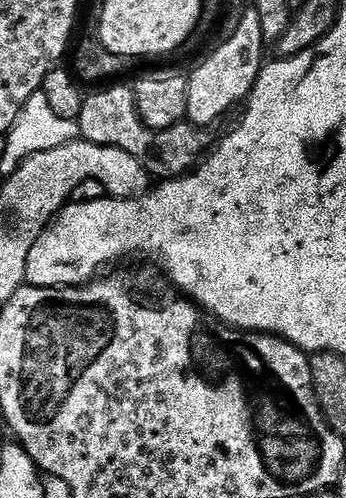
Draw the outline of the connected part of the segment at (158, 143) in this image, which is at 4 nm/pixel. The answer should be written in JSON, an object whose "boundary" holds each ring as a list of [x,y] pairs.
{"boundary":[[[116,82],[101,88],[104,88],[101,92],[96,92],[93,96],[91,93],[84,97],[82,114],[78,121],[83,139],[90,141],[91,144],[126,150],[126,154],[141,160],[145,168],[149,170],[155,169],[156,156],[162,155],[163,152],[168,156],[177,156],[180,160],[187,158],[189,128],[187,123],[168,128],[165,132],[156,132],[142,122],[136,105],[136,95],[133,94],[131,87],[123,88],[120,82]]]}

